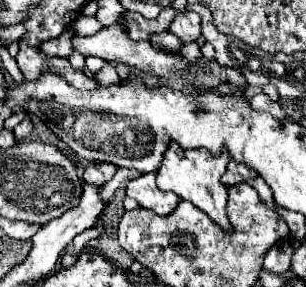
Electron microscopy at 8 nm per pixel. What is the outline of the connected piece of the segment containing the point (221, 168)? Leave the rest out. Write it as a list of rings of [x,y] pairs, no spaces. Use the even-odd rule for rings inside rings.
[[[171,144],[161,168],[157,170],[157,188],[159,190],[173,190],[179,198],[193,202],[199,210],[203,210],[213,222],[229,230],[229,220],[225,214],[225,204],[227,204],[227,186],[221,184],[221,176],[225,174],[229,164],[229,152],[221,150],[219,156],[213,156],[205,148],[195,148],[195,150],[183,150],[179,144]]]

